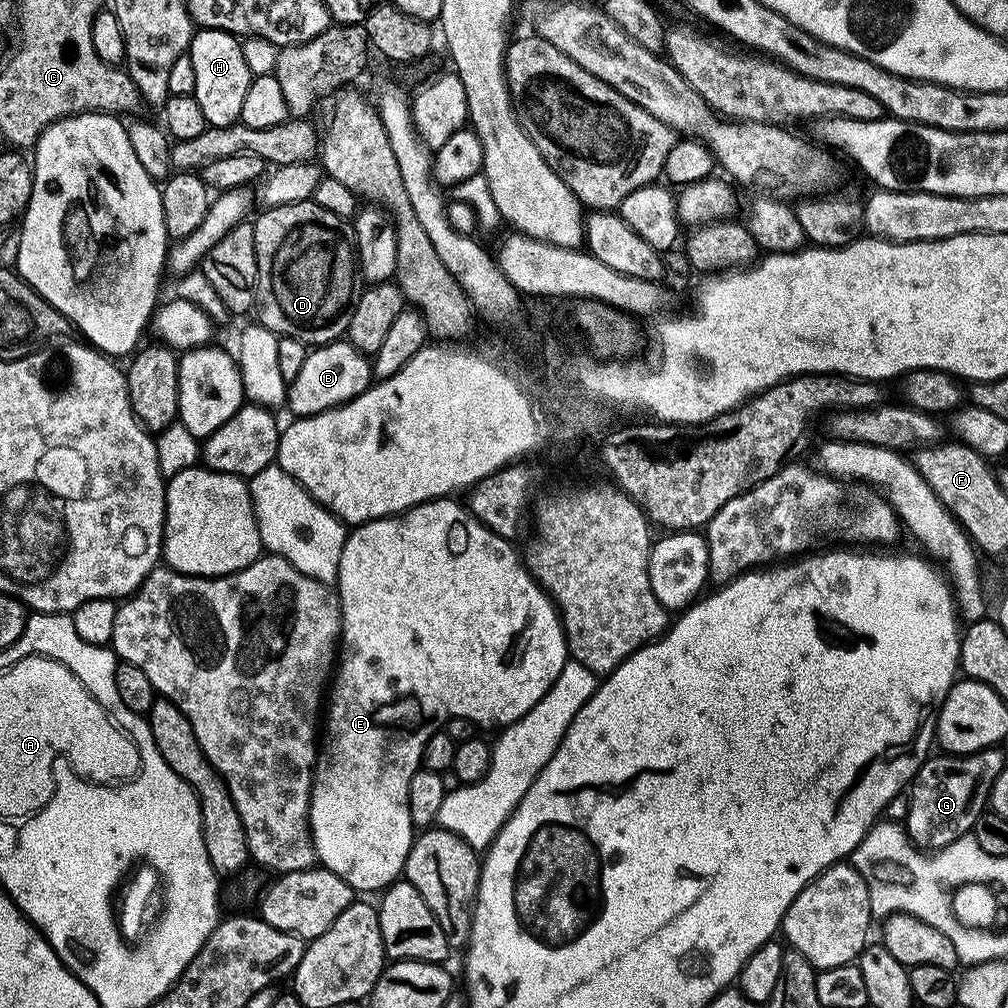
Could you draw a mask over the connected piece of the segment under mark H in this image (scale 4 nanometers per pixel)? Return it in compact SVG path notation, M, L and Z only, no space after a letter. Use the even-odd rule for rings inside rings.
M213 28L200 30L192 37L190 55L198 82L195 98L198 106L202 106L202 114L206 114L208 126L232 128L240 123L242 106L246 103L246 94L250 94L254 79L243 56L241 41L230 32L219 32Z

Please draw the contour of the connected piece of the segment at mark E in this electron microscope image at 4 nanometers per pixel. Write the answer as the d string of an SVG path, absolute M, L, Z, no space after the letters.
M452 498L432 500L428 504L410 509L399 518L375 520L353 527L342 550L338 581L340 609L344 619L342 659L330 688L330 703L326 708L326 739L316 762L308 821L312 827L312 845L317 861L324 870L348 883L356 894L383 893L405 875L404 867L407 866L414 843L414 825L410 818L410 782L421 771L426 742L430 742L432 735L448 726L451 720L469 720L480 728L509 728L526 718L526 714L530 714L530 710L534 710L534 706L538 706L538 702L542 702L542 698L550 694L554 682L558 682L558 674L562 674L570 659L568 639L564 633L564 623L560 621L560 613L552 597L528 571L528 565L521 553L519 556L509 541L491 532L463 503L460 505L455 504L456 502Z

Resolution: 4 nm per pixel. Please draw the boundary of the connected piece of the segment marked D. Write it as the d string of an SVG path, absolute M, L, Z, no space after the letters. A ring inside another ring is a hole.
M314 202L291 204L290 206L282 206L281 208L269 208L261 211L261 213L261 216L255 217L254 220L256 225L256 257L258 258L255 311L257 313L260 312L259 323L272 331L276 337L286 340L297 340L309 346L323 346L343 341L348 335L350 309L353 307L354 301L358 296L358 289L356 290L356 280L358 281L357 249L350 239L349 229L347 232L344 229L347 227L345 227L339 218L334 214L330 214L330 210L326 210Z

